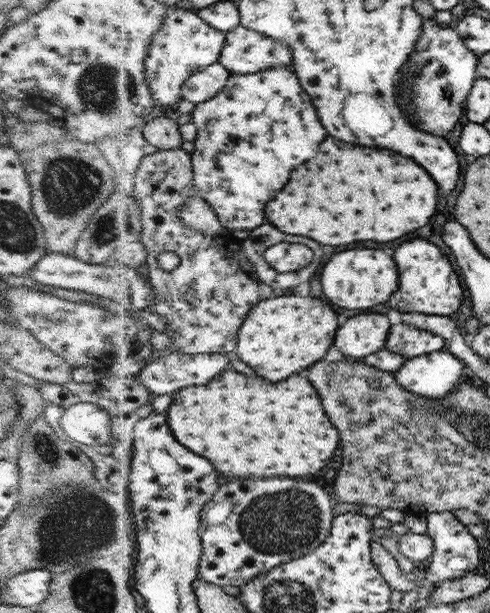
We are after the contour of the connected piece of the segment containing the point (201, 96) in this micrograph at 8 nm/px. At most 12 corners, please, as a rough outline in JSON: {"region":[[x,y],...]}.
{"region":[[221,62],[184,85],[184,99],[203,104],[227,87],[233,74]]}

